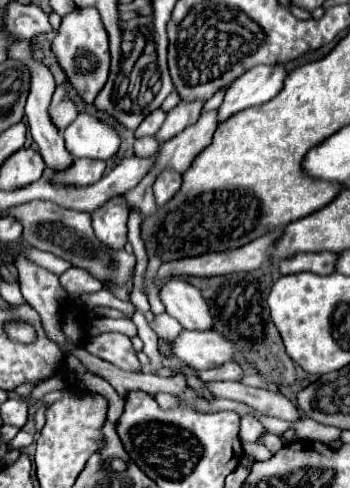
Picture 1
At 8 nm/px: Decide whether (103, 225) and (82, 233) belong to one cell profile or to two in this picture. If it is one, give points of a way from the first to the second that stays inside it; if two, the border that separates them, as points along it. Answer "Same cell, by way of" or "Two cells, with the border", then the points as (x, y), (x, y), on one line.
Two cells, with the border (91, 215), (92, 226), (98, 240), (101, 240), (110, 248), (123, 249)

